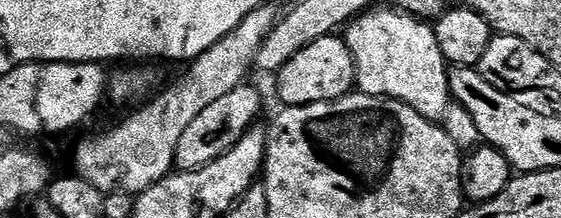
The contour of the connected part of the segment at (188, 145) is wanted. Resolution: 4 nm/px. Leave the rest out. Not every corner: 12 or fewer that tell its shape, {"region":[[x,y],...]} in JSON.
{"region":[[241,85],[182,133],[176,171],[222,157],[257,122],[260,95]]}

